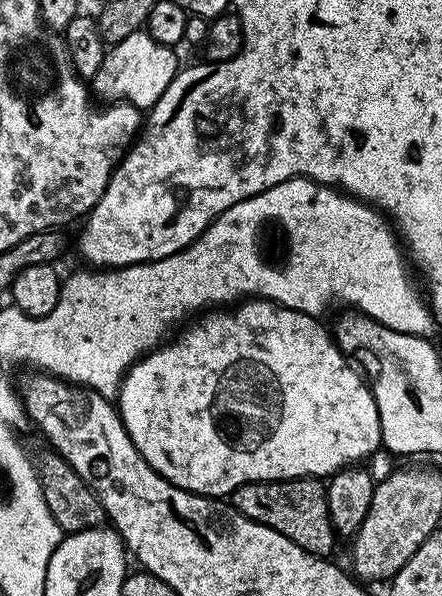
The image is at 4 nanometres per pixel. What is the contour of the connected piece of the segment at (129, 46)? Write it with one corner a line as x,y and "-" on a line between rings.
148,31
135,32
122,42
108,46
99,71
91,78
91,89
105,103
128,103
142,111
153,108
179,72
177,57
170,46
159,43

